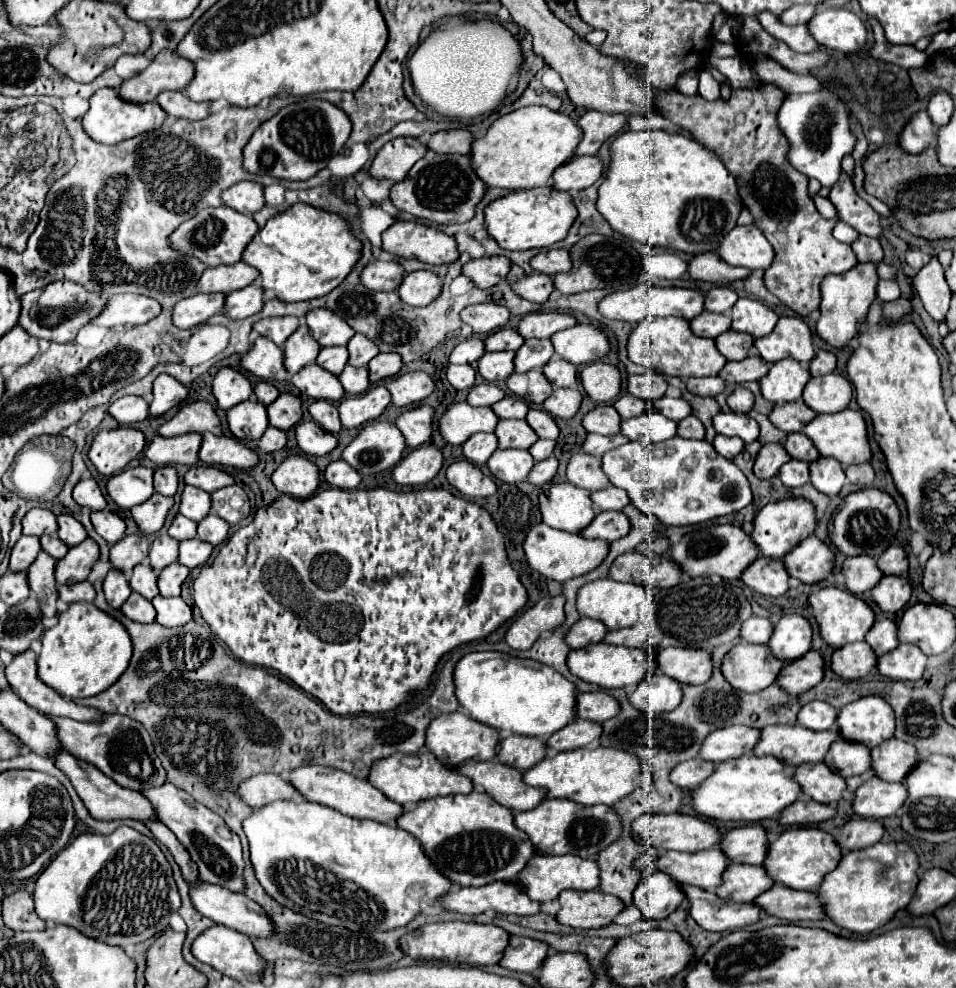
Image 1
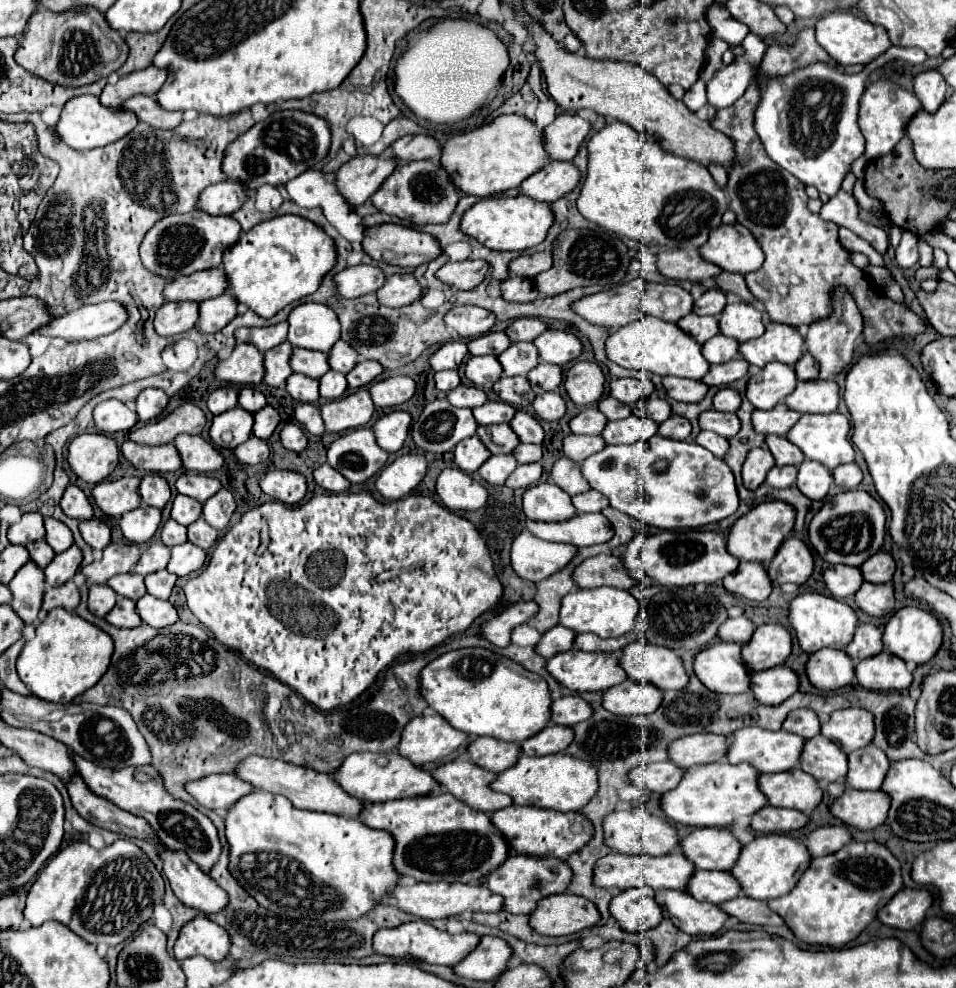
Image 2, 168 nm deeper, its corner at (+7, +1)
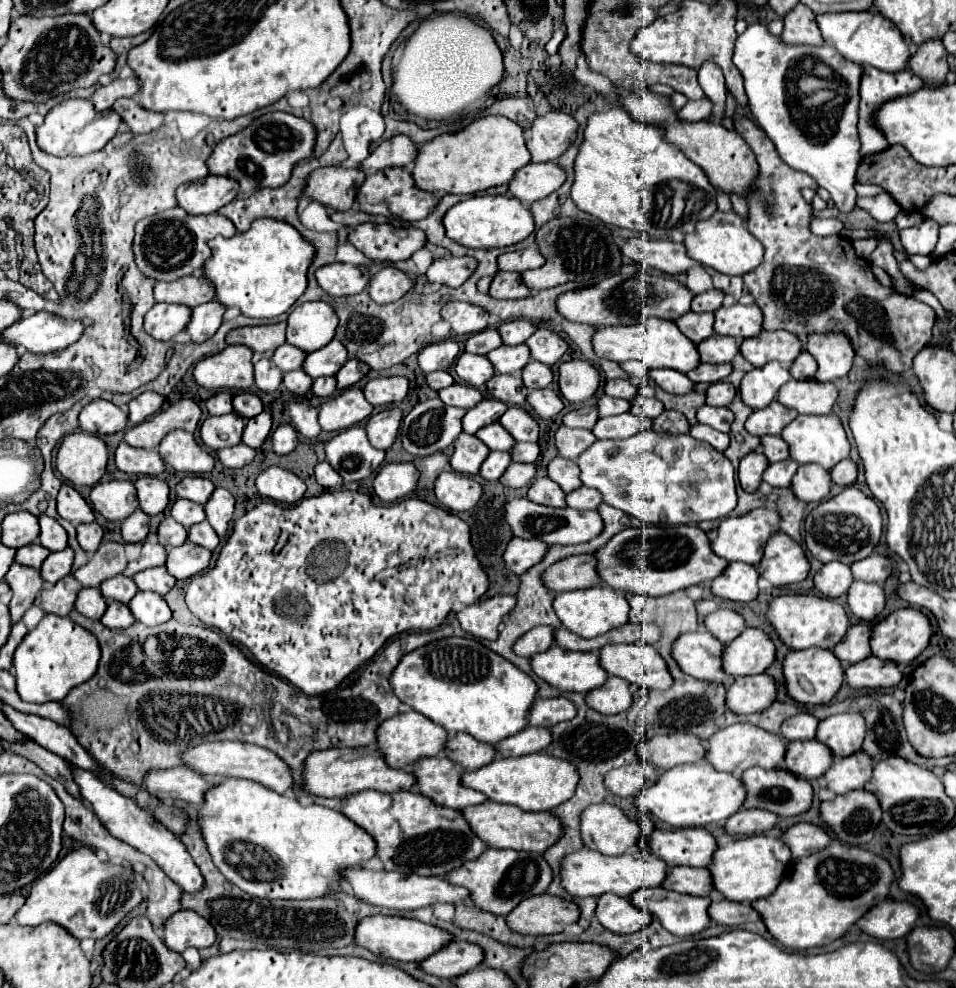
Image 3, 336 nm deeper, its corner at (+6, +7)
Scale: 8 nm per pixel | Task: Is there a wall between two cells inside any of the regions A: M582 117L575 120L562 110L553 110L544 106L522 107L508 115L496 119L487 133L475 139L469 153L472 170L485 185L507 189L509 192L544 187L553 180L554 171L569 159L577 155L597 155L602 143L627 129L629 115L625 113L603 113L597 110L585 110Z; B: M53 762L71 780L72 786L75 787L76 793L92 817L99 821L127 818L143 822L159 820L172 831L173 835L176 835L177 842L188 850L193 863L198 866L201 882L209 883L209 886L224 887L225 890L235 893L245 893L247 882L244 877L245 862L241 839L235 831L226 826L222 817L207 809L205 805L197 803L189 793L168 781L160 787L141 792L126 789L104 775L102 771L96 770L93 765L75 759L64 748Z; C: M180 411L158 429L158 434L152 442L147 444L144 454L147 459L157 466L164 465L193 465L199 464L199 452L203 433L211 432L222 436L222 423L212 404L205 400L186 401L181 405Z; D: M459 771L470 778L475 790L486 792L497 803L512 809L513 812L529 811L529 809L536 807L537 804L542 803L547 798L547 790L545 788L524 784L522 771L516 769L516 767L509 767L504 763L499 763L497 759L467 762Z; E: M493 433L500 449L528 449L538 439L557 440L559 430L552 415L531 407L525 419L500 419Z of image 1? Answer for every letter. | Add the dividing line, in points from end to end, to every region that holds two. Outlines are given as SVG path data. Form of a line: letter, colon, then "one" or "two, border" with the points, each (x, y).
A: two, border (577, 120), (576, 122), (582, 135), (575, 148), (576, 155)
B: two, border (141, 791), (155, 809), (159, 819)
C: two, border (159, 434), (173, 436), (192, 431), (202, 434)
D: one
E: two, border (524, 421), (531, 426), (539, 438)

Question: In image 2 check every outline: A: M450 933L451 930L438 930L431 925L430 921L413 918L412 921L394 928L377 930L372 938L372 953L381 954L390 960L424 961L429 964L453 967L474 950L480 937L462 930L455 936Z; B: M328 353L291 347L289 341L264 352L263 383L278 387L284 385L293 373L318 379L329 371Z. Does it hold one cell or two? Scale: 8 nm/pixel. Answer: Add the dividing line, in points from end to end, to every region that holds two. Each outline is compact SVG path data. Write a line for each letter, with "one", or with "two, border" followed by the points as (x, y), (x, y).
A: one
B: two, border (293, 347), (289, 352), (288, 363), (294, 372)

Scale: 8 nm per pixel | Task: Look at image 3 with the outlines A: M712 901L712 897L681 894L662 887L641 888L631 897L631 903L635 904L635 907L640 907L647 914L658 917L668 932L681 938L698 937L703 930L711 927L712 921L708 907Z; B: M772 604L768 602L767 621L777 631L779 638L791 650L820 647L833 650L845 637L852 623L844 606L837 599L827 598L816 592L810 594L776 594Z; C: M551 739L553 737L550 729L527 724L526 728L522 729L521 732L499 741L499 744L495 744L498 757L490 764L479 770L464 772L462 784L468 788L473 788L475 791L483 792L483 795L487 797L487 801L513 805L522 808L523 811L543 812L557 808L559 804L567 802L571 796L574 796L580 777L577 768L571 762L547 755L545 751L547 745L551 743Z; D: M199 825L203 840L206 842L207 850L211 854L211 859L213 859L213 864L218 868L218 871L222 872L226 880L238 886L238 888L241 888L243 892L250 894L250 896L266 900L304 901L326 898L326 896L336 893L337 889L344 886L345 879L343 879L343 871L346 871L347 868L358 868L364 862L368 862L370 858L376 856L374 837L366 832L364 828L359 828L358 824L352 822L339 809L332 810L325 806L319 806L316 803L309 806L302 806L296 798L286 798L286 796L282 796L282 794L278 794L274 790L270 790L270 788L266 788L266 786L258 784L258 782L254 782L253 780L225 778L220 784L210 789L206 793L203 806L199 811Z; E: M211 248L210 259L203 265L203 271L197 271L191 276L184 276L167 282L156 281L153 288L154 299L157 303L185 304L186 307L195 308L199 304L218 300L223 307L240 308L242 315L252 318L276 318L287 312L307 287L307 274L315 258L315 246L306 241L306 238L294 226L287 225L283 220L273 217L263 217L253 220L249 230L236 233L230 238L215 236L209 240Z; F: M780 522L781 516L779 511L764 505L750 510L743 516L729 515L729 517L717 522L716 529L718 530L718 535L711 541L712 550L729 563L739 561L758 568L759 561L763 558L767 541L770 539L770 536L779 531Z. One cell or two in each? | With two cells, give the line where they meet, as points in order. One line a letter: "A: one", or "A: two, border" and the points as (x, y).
A: one
B: one
C: two, border (544, 751), (540, 750), (515, 756), (498, 756)
D: one
E: two, border (202, 272), (214, 288), (215, 298)
F: one

